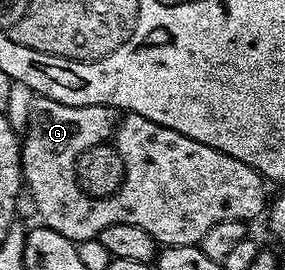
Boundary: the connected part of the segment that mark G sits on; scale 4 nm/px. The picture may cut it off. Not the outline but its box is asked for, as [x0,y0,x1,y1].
[21,96,269,246]

